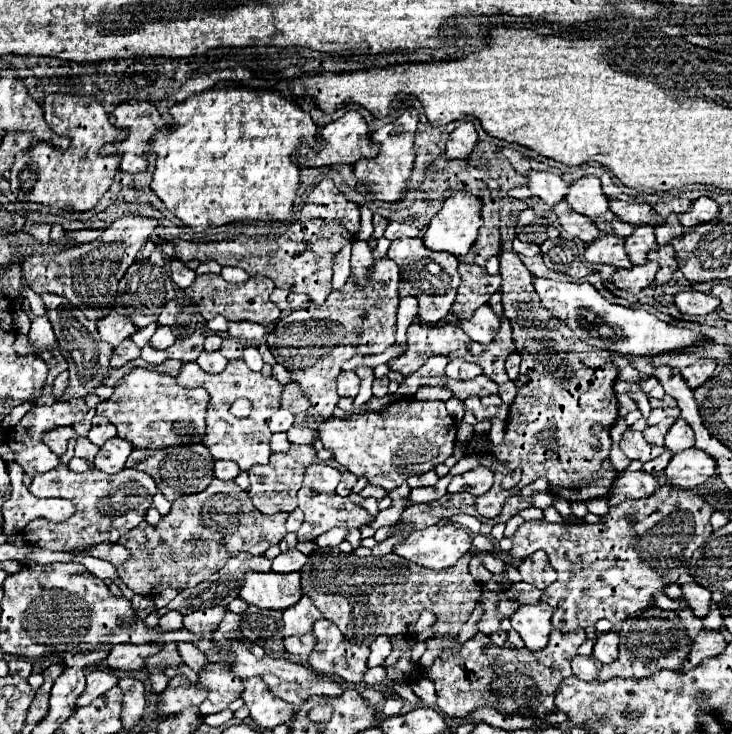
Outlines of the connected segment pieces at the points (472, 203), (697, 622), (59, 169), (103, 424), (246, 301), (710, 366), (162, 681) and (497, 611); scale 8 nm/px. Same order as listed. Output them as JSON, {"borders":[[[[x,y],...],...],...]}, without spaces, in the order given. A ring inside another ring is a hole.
{"borders":[[[[456,192],[444,200],[440,212],[430,220],[422,242],[428,250],[464,256],[474,244],[480,226],[480,200],[466,192]]],[[[684,608],[684,612],[678,612],[682,616],[682,622],[684,622],[684,628],[690,632],[692,640],[696,638],[696,632],[702,628],[702,618],[694,616],[694,612],[690,608]]],[[[50,94],[44,98],[42,108],[48,126],[56,126],[56,134],[68,136],[70,146],[60,150],[48,142],[36,142],[30,150],[18,152],[10,170],[10,188],[22,202],[30,200],[64,210],[92,210],[110,188],[108,180],[114,178],[120,164],[116,154],[102,156],[100,148],[106,142],[124,140],[128,136],[128,128],[114,126],[96,96]]],[[[94,418],[92,422],[92,428],[88,432],[88,438],[90,442],[94,442],[96,446],[102,446],[108,438],[116,436],[116,426],[110,424],[108,420],[102,420],[102,418]]],[[[200,274],[192,282],[192,286],[184,290],[184,294],[198,306],[204,320],[210,320],[212,316],[222,314],[228,320],[248,320],[248,322],[258,322],[268,326],[280,316],[280,308],[270,300],[272,290],[274,290],[274,282],[268,276],[260,276],[260,274],[250,276],[248,282],[242,282],[242,284],[230,284],[220,274]]],[[[700,358],[692,366],[682,370],[682,378],[686,380],[686,384],[690,388],[698,388],[698,386],[702,386],[714,374],[714,370],[716,370],[716,362],[714,360]]],[[[156,672],[154,674],[150,674],[150,681],[154,692],[162,693],[168,687],[170,678],[168,678],[164,673]]],[[[482,592],[480,602],[484,604],[484,616],[478,622],[478,632],[492,634],[498,628],[502,618],[508,618],[510,612],[518,606],[514,600],[508,600],[502,592]]]]}

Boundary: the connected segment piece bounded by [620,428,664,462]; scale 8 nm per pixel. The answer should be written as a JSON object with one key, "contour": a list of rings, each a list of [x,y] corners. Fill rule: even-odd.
{"contour":[[[628,428],[624,432],[624,436],[620,440],[620,448],[630,460],[640,460],[640,462],[648,462],[648,460],[652,460],[664,452],[664,448],[660,448],[660,446],[646,444],[644,436],[632,428]]]}

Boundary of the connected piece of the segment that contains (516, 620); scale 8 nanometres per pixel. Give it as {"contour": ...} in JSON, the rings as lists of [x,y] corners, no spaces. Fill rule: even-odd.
{"contour":[[[546,602],[538,604],[520,604],[510,616],[512,628],[524,640],[524,646],[532,652],[542,650],[548,642],[552,630],[552,608]]]}

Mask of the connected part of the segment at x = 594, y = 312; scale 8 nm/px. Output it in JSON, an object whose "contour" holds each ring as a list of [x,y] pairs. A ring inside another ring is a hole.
{"contour":[[[534,278],[534,290],[540,296],[540,302],[552,312],[554,318],[560,318],[578,340],[602,348],[614,350],[620,354],[660,354],[668,350],[686,348],[688,344],[700,342],[704,336],[700,332],[692,332],[688,328],[678,328],[668,322],[662,322],[654,314],[644,308],[628,308],[620,304],[612,304],[588,282],[558,282],[548,278]]]}

